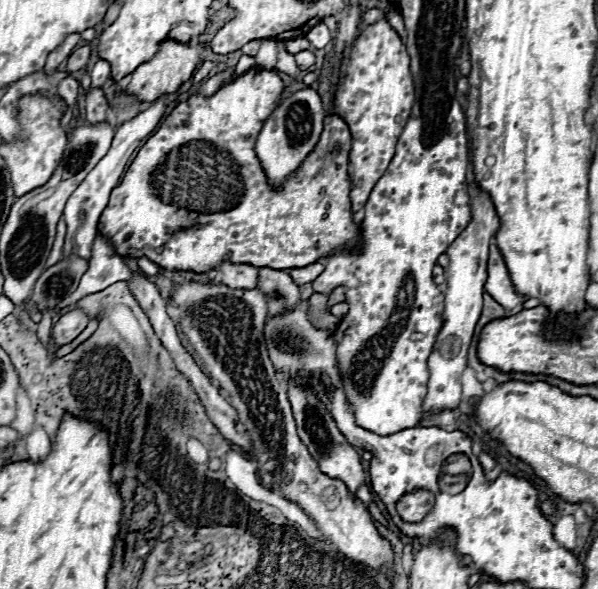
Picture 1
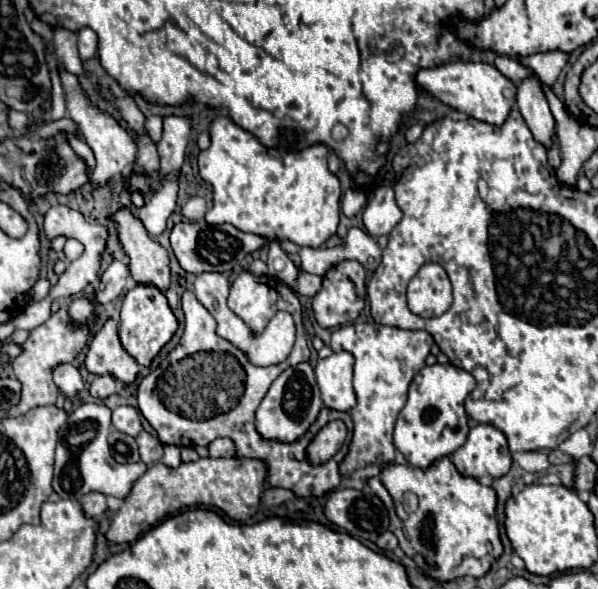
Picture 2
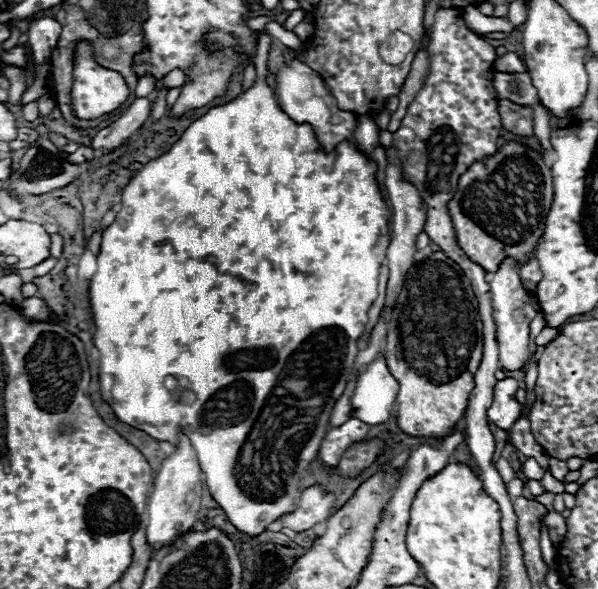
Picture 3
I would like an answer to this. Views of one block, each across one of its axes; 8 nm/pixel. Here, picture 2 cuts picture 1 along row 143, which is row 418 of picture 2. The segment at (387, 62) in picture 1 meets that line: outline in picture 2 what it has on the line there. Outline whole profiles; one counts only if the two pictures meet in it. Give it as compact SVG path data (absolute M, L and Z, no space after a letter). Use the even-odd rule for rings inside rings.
M352 322L332 332L330 348L334 352L346 350L356 358L354 390L358 404L350 410L354 422L354 438L348 454L340 462L342 476L352 476L356 470L366 468L370 464L382 466L386 462L394 462L396 446L392 434L394 434L396 416L408 400L410 382L414 380L416 372L424 368L424 360L430 354L428 340L434 338L424 330L400 330L400 328L362 324L362 322Z

